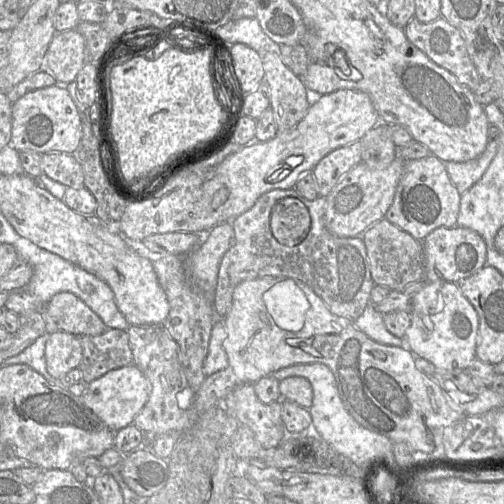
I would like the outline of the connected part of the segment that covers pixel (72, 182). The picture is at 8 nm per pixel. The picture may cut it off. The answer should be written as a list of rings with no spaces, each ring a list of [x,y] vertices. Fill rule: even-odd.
[[[42,154],[42,171],[49,178],[67,187],[85,187],[82,167],[72,154]]]

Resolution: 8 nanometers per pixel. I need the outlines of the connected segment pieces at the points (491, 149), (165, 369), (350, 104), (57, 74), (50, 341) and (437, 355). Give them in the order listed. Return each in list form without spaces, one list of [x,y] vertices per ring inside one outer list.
[[[489,125],[488,143],[478,158],[466,162],[442,161],[452,184],[460,194],[470,189],[483,176],[497,153],[498,136],[498,128]]]
[[[134,325],[127,329],[133,364],[148,378],[152,385],[150,396],[135,417],[133,425],[147,437],[168,432],[183,432],[197,420],[197,393],[189,386],[178,356],[178,345],[162,325]]]
[[[337,90],[322,96],[312,97],[312,105],[306,116],[292,129],[279,131],[267,142],[253,141],[241,150],[227,156],[216,168],[216,176],[229,192],[229,198],[223,204],[222,222],[230,222],[249,210],[264,193],[273,189],[292,189],[300,177],[312,172],[319,161],[333,150],[363,138],[380,123],[368,94],[356,90]]]
[[[76,29],[58,32],[45,56],[45,66],[58,84],[68,85],[87,63],[85,38]]]
[[[59,331],[48,335],[45,360],[48,373],[56,379],[76,369],[82,360],[81,336]]]
[[[426,282],[415,294],[410,311],[411,324],[404,338],[411,353],[429,361],[438,371],[465,370],[475,358],[478,315],[458,284]]]

